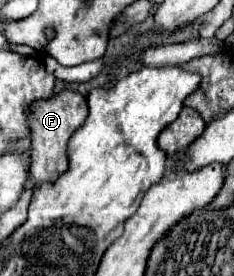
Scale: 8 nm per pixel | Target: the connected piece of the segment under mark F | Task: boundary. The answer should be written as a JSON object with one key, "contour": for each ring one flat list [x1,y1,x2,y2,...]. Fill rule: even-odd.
{"contour":[[63,91,53,95,45,101,37,101,31,109,31,179,35,185,55,183,59,175,67,171,69,157,67,157,67,143,71,135,85,123,87,119,87,99,73,91]]}

